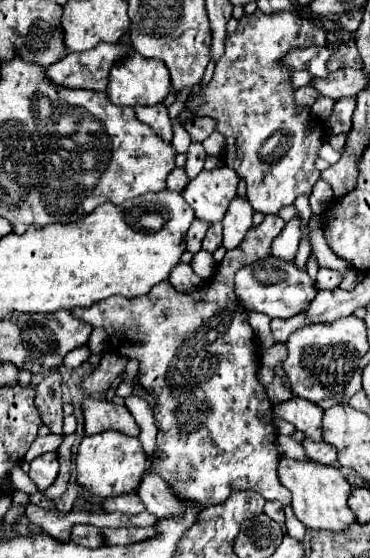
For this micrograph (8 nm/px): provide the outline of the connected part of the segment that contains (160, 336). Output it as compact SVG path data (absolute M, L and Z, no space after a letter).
M267 215L259 227L251 227L245 235L245 241L227 251L225 259L217 267L217 275L213 275L201 287L201 291L181 293L169 281L163 281L155 285L147 297L111 297L87 309L71 309L73 317L89 323L91 327L105 329L115 353L139 361L139 383L155 397L157 403L155 423L159 433L151 469L155 469L155 473L159 473L171 485L177 497L199 501L203 507L223 503L235 491L257 491L267 501L279 501L281 505L291 503L291 493L287 493L277 475L281 455L277 451L273 403L263 385L257 381L257 339L247 321L247 313L237 305L233 291L235 273L243 265L271 255L271 241L281 233L283 227L285 221L279 215Z

